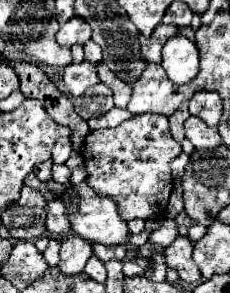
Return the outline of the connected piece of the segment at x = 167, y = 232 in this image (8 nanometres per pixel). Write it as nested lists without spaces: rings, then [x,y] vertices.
[[[166,219],[166,221],[164,221],[164,225],[162,225],[158,231],[152,231],[152,233],[150,233],[148,243],[156,243],[156,245],[166,247],[174,235],[178,235],[176,221],[174,221],[174,219]]]

